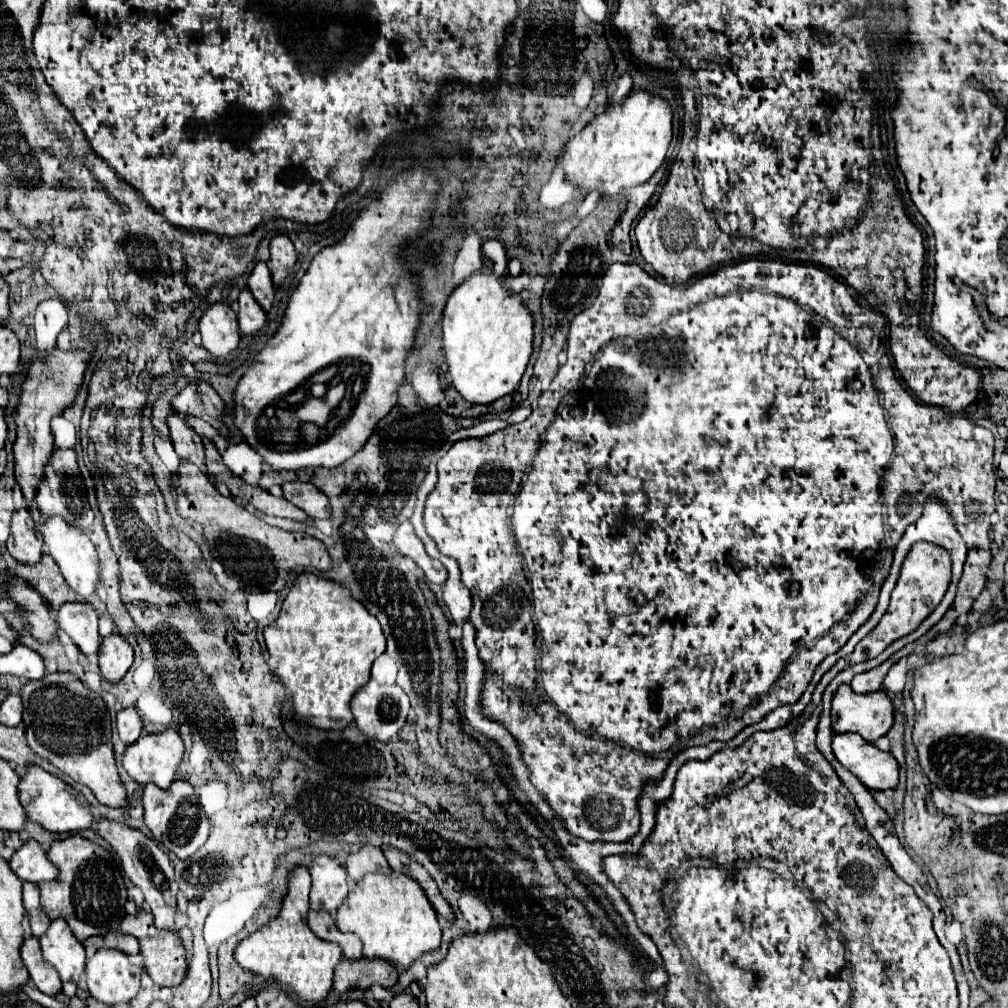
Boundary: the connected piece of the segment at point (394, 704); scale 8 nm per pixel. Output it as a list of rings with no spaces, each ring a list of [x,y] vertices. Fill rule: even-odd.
[[[370,679],[352,697],[352,713],[360,731],[380,741],[388,741],[406,723],[410,709],[408,695],[402,687],[380,685]]]

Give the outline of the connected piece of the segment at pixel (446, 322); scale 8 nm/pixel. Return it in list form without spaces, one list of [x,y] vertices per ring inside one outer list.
[[[482,265],[476,269],[464,283],[460,283],[454,293],[450,295],[446,309],[444,309],[444,319],[442,319],[442,329],[444,329],[444,353],[446,353],[446,363],[452,373],[452,385],[458,389],[458,393],[470,401],[470,403],[492,403],[504,395],[510,395],[516,391],[530,355],[534,351],[534,317],[528,311],[526,303],[522,297],[504,283],[500,275],[494,273],[490,265]]]

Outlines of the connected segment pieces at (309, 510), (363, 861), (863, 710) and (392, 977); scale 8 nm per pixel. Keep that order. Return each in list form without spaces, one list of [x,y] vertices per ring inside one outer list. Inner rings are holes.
[[[300,481],[284,483],[282,491],[284,491],[284,499],[300,507],[314,521],[330,519],[328,497],[320,489],[316,489],[312,483],[300,483]]]
[[[362,845],[358,851],[354,851],[354,853],[350,853],[346,857],[346,871],[352,877],[352,881],[358,881],[366,873],[370,873],[370,871],[384,871],[384,873],[388,873],[390,867],[388,867],[380,847]]]
[[[842,685],[832,699],[832,729],[834,733],[858,733],[866,741],[874,743],[882,735],[886,735],[894,725],[894,705],[890,697],[880,689],[876,693],[858,695],[850,685]]]
[[[362,957],[360,961],[342,959],[342,963],[338,963],[336,973],[334,973],[334,991],[342,995],[350,987],[366,989],[374,983],[382,987],[392,987],[396,979],[398,979],[398,971],[388,961],[366,959],[366,957]]]

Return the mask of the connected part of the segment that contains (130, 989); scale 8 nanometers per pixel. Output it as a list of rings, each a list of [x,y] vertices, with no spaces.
[[[98,949],[92,959],[86,961],[86,983],[88,991],[96,1001],[116,1005],[128,1003],[140,991],[140,967],[130,963],[130,957],[116,949]]]

